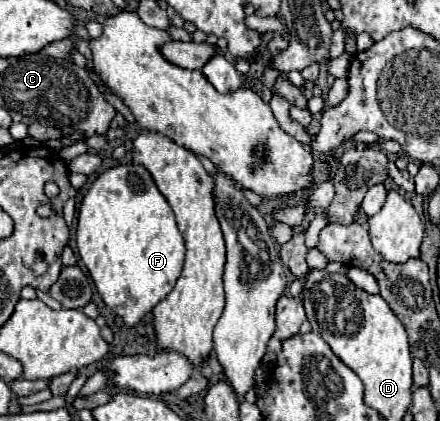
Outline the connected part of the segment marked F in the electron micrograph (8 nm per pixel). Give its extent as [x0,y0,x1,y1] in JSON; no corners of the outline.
[77,164,185,326]

